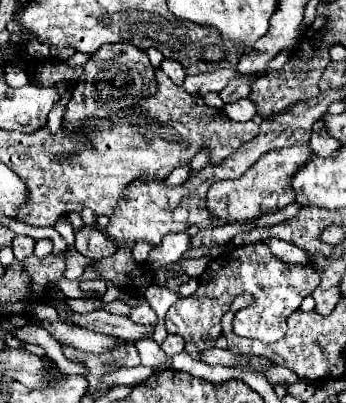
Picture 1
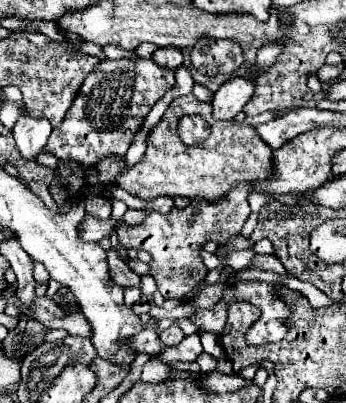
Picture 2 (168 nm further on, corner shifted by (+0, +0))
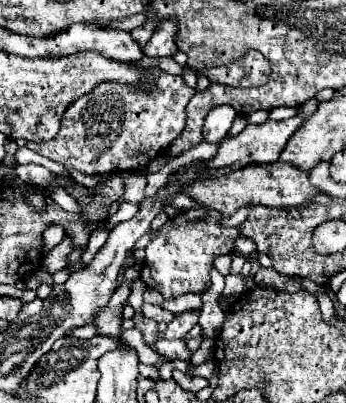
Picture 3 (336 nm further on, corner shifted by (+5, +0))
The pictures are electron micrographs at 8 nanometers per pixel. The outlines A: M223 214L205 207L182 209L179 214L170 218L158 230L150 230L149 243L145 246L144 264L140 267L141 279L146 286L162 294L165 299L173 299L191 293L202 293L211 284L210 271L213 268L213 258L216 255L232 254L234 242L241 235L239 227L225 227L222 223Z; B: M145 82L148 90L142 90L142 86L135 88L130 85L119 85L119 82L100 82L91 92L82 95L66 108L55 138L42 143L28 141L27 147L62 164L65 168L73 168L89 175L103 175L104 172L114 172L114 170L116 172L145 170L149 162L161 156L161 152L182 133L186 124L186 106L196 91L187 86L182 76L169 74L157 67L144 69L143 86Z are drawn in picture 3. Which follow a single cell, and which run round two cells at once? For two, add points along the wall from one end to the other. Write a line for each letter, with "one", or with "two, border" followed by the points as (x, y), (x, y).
A: one
B: one

